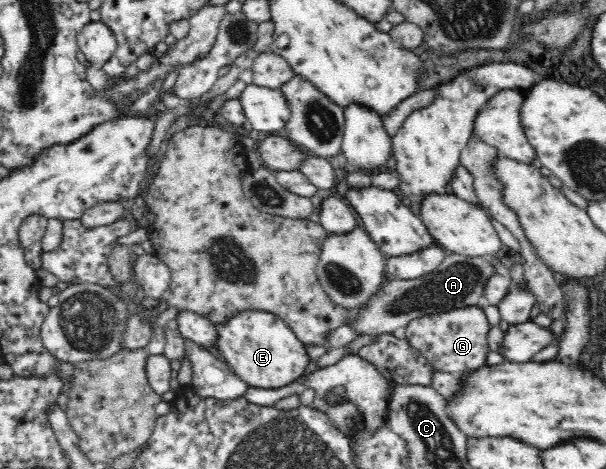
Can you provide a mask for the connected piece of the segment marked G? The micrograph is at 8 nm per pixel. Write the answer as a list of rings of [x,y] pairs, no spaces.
[[[482,303],[441,314],[424,315],[405,327],[408,342],[428,359],[436,371],[455,375],[470,374],[487,365],[488,354],[492,351],[488,345],[490,330],[491,324]]]

